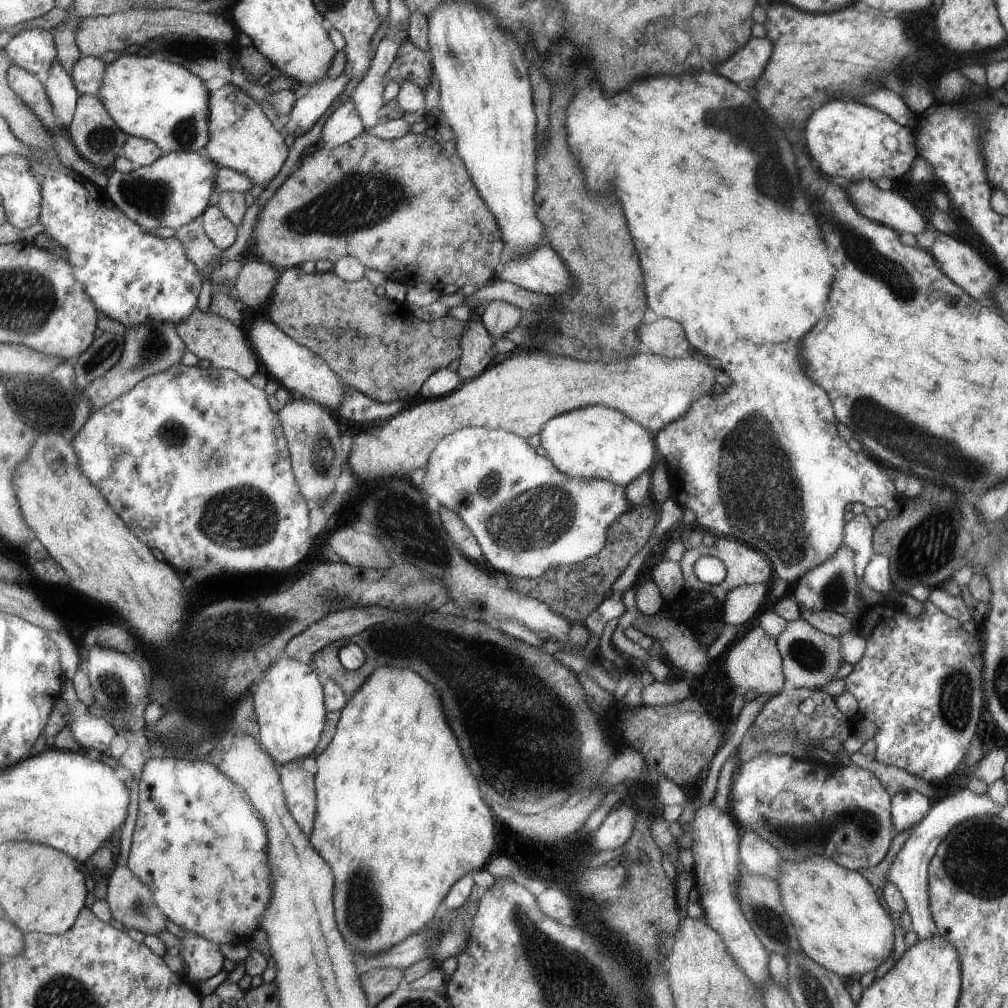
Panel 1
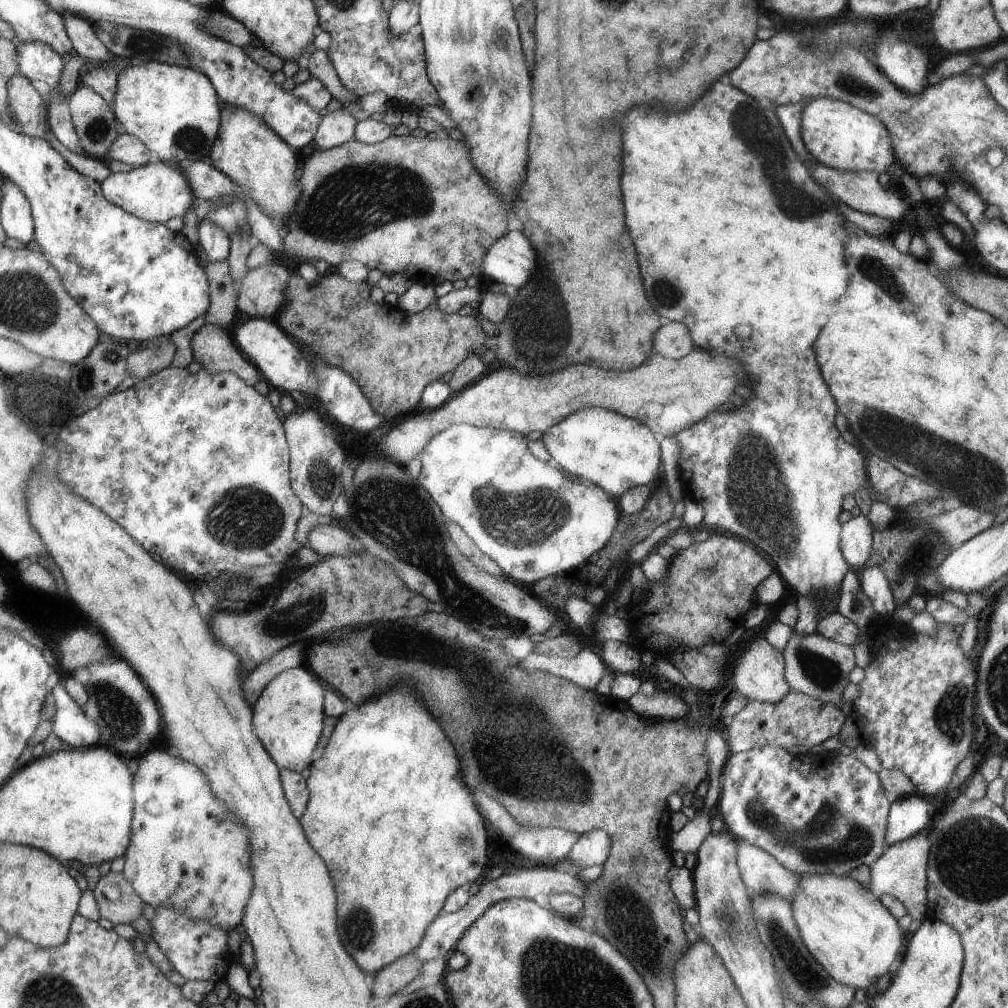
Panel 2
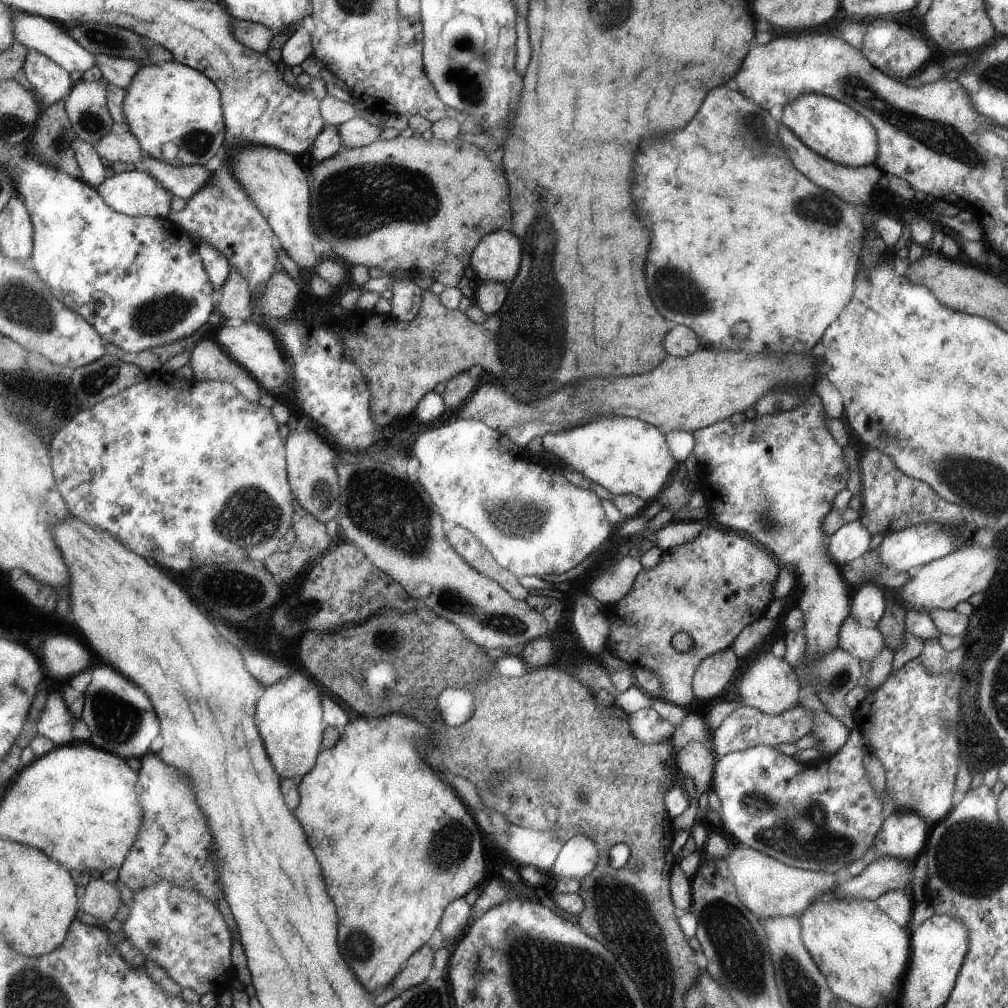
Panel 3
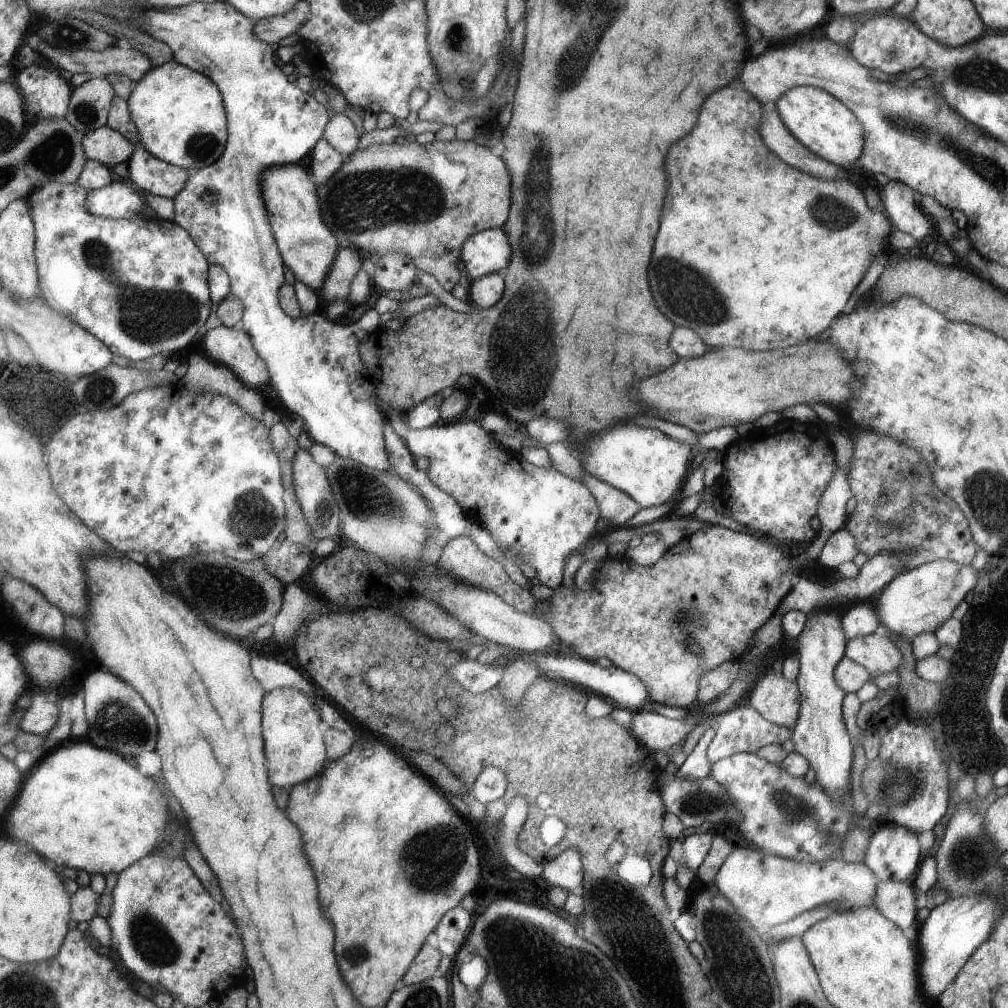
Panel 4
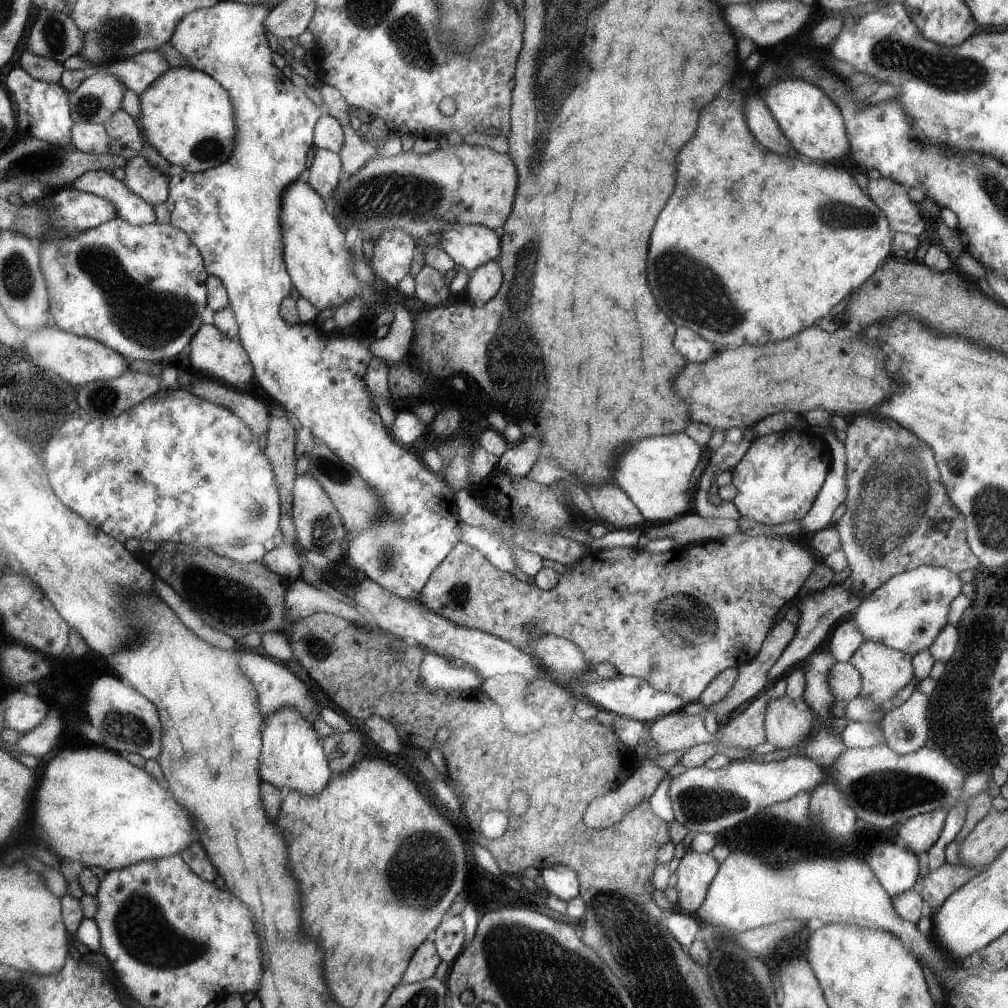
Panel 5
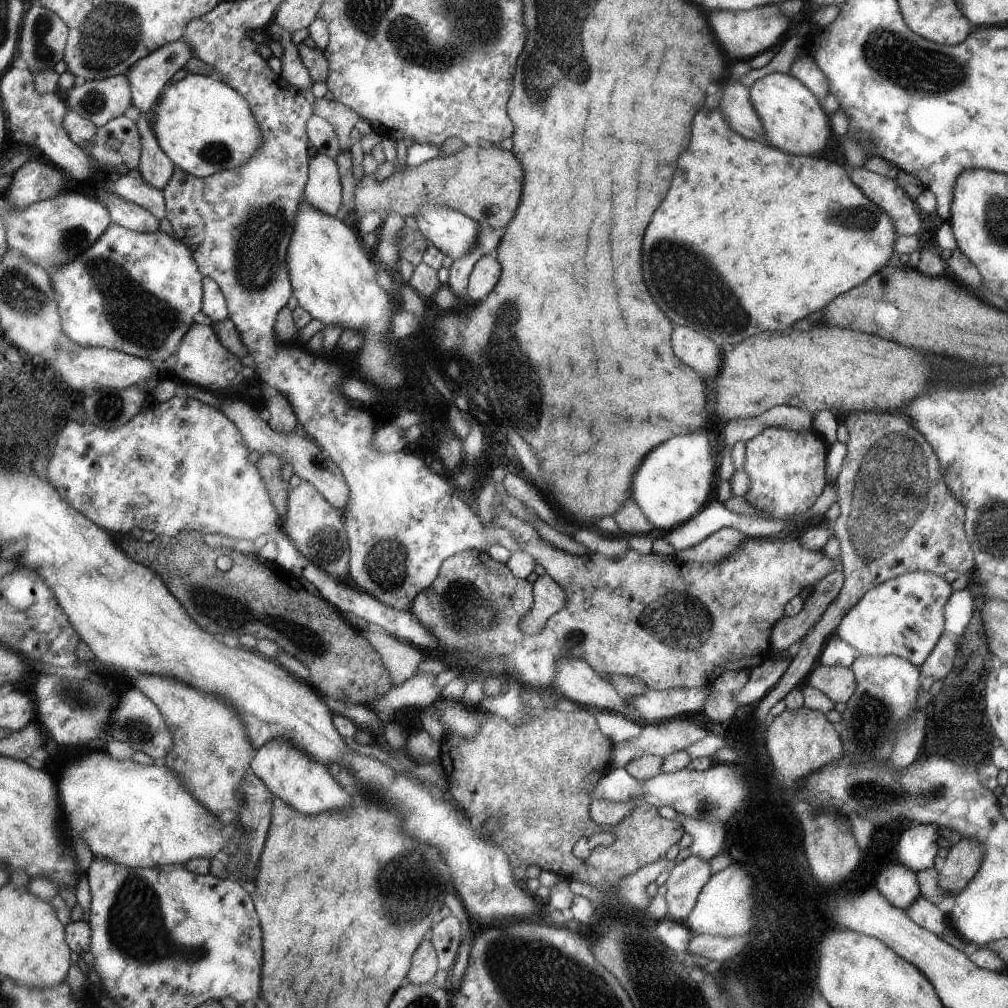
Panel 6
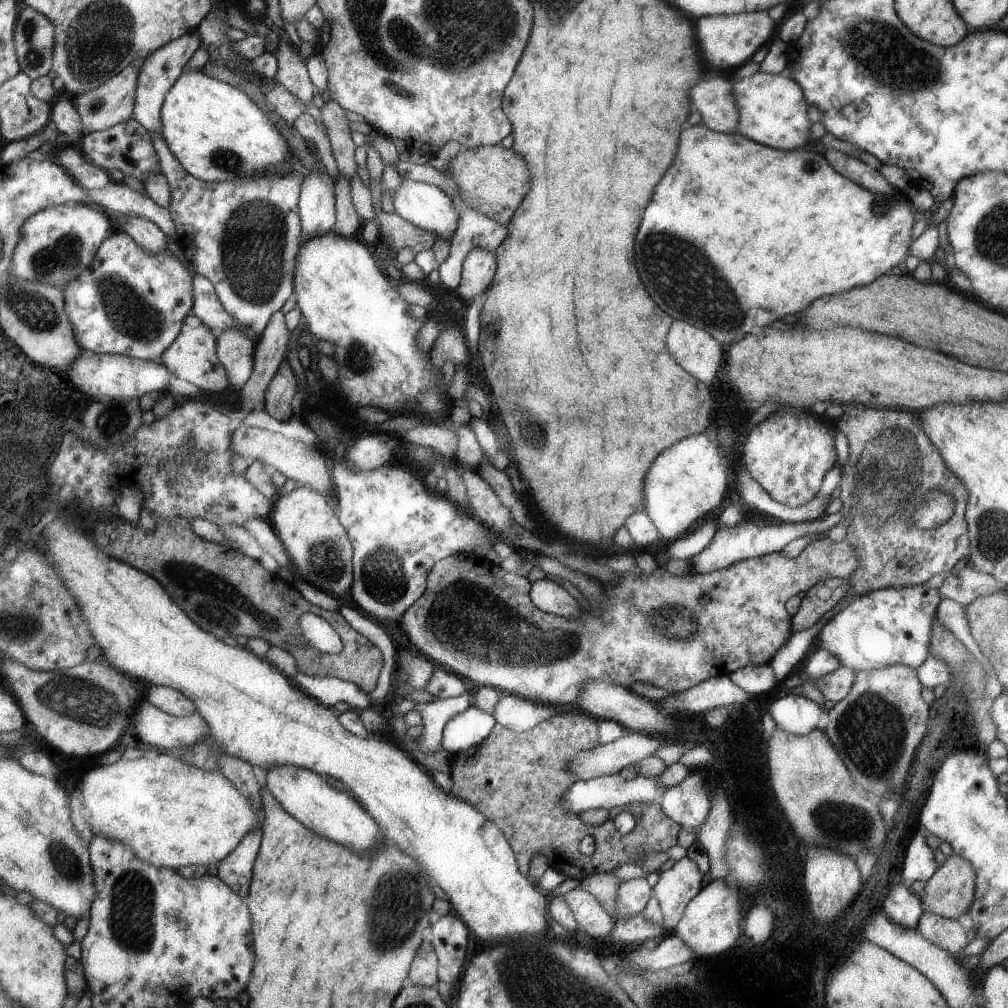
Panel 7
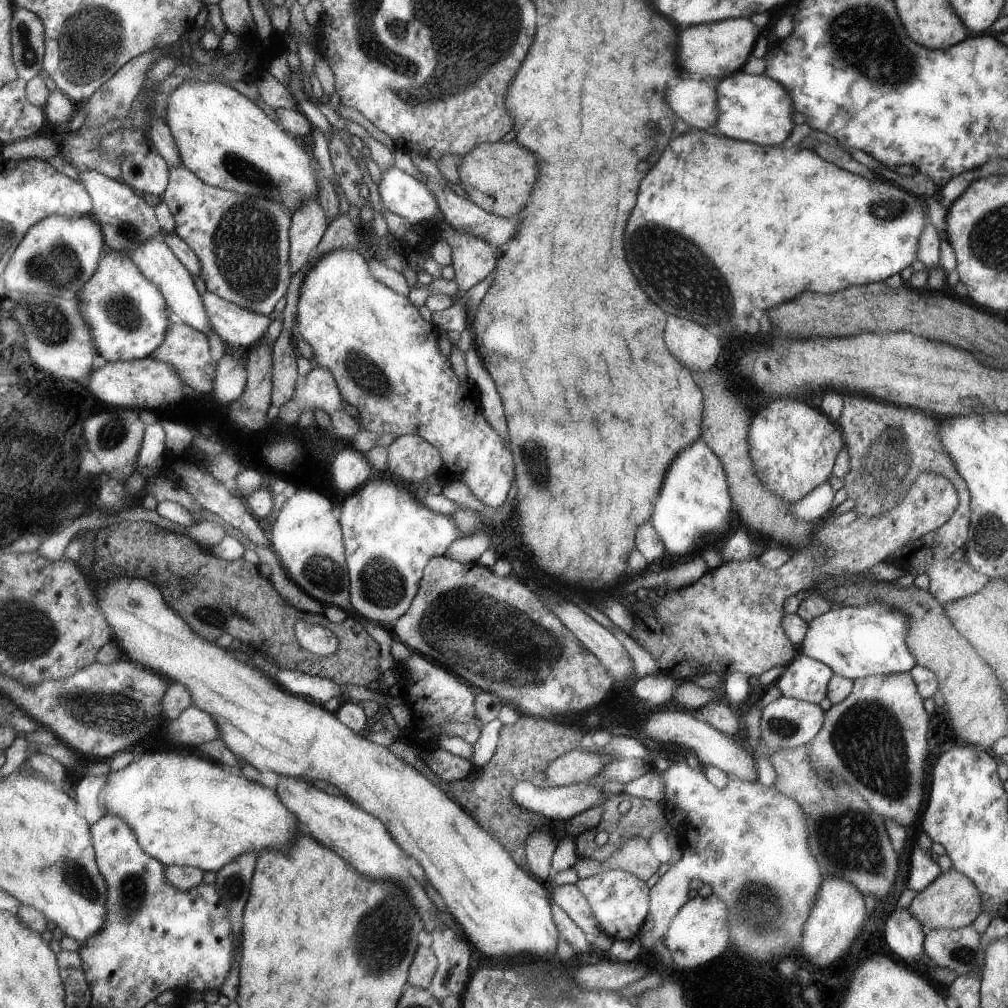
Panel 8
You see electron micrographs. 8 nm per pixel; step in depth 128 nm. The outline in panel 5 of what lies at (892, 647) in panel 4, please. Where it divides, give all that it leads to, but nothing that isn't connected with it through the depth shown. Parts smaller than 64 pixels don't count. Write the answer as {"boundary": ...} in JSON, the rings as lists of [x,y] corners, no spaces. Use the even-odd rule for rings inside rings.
{"boundary":[[[865,641],[856,650],[855,655],[849,661],[856,669],[859,670],[863,678],[863,690],[859,693],[866,700],[871,700],[877,707],[882,708],[885,712],[891,706],[891,701],[896,698],[900,690],[915,678],[914,662],[912,657],[904,652],[887,648],[886,645],[879,642]]]}

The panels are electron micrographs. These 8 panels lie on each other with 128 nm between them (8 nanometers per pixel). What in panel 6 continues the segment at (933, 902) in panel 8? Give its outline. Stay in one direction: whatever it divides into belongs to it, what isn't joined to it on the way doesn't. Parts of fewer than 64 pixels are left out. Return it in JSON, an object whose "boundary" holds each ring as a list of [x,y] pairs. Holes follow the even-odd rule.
{"boundary":[[[962,838],[950,848],[944,866],[937,870],[937,886],[946,895],[958,895],[979,872],[982,860],[982,848],[975,841]]]}

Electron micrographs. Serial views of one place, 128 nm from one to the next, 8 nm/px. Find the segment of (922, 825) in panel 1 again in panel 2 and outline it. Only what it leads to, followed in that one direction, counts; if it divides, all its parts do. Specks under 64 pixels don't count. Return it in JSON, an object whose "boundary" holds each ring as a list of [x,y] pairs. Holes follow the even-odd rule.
{"boundary":[[[930,829],[902,840],[902,842],[888,845],[884,854],[876,860],[870,868],[870,882],[868,888],[872,888],[872,892],[876,896],[888,894],[895,896],[902,901],[906,908],[906,920],[920,920],[924,922],[928,918],[927,915],[927,866],[930,856]]]}

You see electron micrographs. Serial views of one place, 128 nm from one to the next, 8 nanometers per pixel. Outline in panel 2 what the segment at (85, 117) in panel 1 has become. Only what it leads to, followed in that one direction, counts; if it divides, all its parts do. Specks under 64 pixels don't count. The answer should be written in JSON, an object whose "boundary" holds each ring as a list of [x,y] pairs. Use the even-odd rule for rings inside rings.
{"boundary":[[[79,84],[70,97],[70,112],[76,134],[80,138],[80,146],[84,148],[84,152],[87,152],[92,158],[107,160],[107,154],[111,150],[112,144],[119,138],[115,113],[112,112],[108,100],[100,96],[95,89]]]}

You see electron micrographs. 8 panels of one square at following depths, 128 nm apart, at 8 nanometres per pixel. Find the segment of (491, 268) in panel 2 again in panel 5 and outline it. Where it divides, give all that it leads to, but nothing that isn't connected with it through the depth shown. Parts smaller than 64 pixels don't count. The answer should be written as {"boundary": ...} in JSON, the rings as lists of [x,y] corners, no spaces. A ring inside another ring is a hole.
{"boundary":[[[447,222],[437,248],[446,252],[457,268],[470,272],[501,254],[502,238],[490,228],[481,225]]]}

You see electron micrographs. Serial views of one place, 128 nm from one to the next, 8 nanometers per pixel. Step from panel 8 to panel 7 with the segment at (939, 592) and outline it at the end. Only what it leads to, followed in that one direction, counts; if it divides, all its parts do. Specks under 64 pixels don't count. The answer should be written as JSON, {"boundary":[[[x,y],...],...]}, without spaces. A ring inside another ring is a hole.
{"boundary":[[[968,565],[962,568],[958,574],[948,573],[944,584],[938,590],[942,600],[954,600],[966,607],[976,598],[989,596],[996,590],[1002,590],[1002,586],[992,576],[980,573]]]}

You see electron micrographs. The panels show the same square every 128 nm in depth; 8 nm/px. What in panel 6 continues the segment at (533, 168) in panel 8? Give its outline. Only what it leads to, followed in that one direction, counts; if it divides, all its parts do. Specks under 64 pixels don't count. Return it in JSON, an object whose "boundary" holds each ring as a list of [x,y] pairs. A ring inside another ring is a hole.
{"boundary":[[[480,143],[477,145],[468,145],[463,150],[450,154],[446,158],[434,158],[429,162],[424,162],[418,167],[408,167],[403,172],[395,172],[384,180],[377,182],[375,173],[364,176],[357,182],[357,188],[354,192],[353,222],[358,225],[369,213],[378,211],[382,223],[384,223],[391,213],[397,213],[399,216],[413,216],[415,210],[424,202],[443,205],[450,209],[455,209],[465,216],[471,217],[476,223],[485,224],[494,229],[506,228],[513,219],[515,219],[516,210],[519,207],[519,201],[523,195],[524,172],[522,162],[518,160],[511,151],[501,149],[499,146],[483,148]]]}

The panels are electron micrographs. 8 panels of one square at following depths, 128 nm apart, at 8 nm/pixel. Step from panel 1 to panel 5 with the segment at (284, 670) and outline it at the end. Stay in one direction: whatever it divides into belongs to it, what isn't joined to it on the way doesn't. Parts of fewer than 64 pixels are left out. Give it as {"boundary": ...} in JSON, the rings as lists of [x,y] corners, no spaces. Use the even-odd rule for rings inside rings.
{"boundary":[[[285,709],[264,718],[263,748],[260,756],[260,776],[262,776],[263,782],[280,790],[288,788],[289,791],[302,793],[304,797],[319,796],[325,792],[327,785],[331,783],[332,772],[327,754],[322,746],[322,738],[315,732],[312,722],[295,709]]]}

